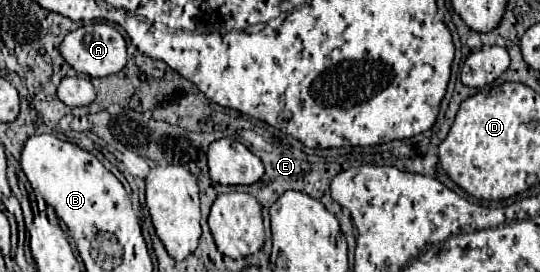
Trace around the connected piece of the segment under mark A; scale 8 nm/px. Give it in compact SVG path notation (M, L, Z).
M91 23L83 25L75 31L71 31L63 43L59 45L59 51L63 59L77 71L89 77L107 77L119 73L127 63L127 51L125 51L125 39L123 35L109 23Z

